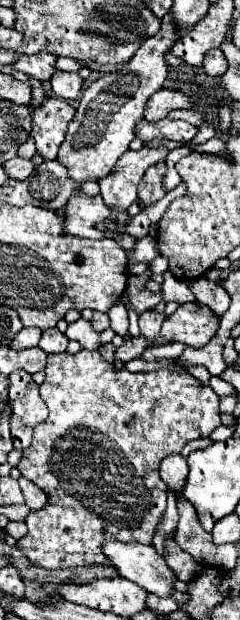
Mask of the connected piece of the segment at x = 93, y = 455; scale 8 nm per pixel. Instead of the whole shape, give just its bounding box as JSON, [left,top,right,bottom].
[16,349,220,569]

